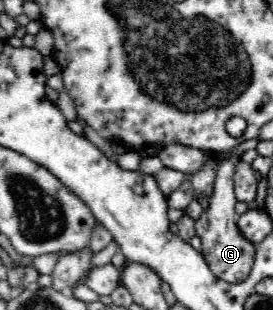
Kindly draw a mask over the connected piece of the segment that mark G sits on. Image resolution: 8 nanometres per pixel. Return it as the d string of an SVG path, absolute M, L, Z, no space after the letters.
M227 156L217 164L217 176L214 180L214 189L208 198L209 205L204 210L196 224L196 235L201 239L205 262L218 279L230 283L243 282L251 268L253 268L253 256L256 245L243 237L243 233L237 227L239 215L235 212L237 197L234 193L234 168L241 161L241 156Z

